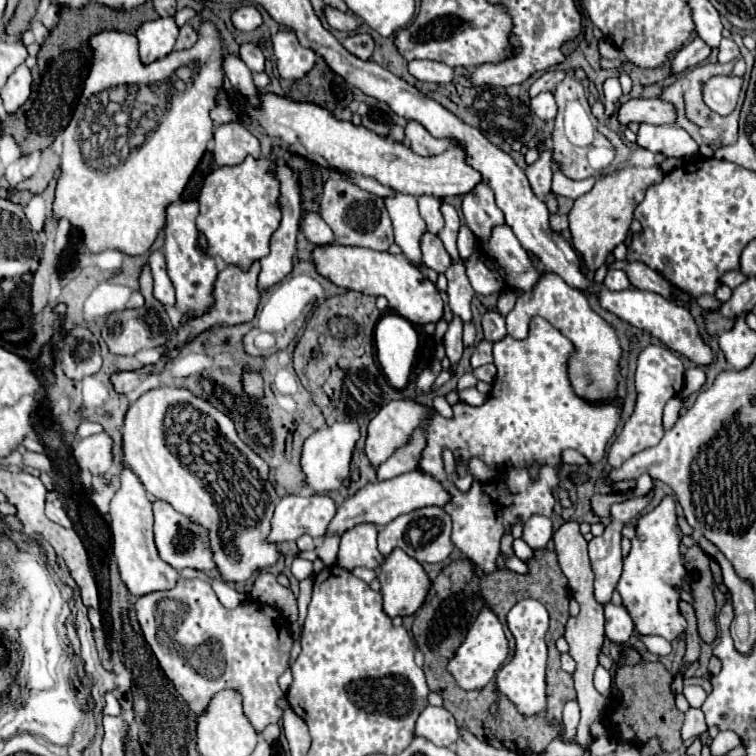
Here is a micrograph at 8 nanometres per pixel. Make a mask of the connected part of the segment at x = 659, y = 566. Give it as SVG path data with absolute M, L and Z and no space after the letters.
M666 495L658 507L638 519L632 551L624 559L624 571L616 589L620 591L622 605L628 609L634 629L640 635L660 635L672 641L686 629L686 621L678 609L680 591L676 589L686 577L684 559L680 555L680 539L682 531L678 527L676 499L672 495Z

